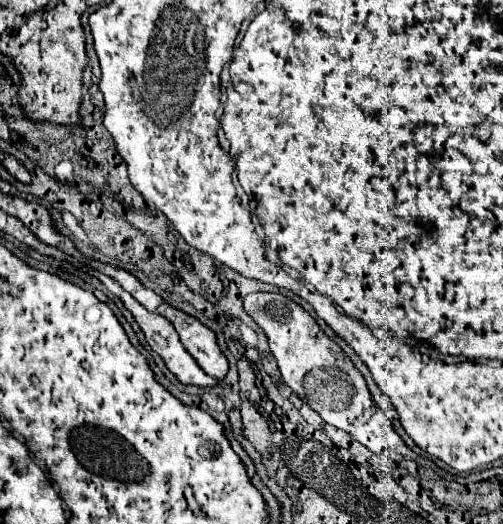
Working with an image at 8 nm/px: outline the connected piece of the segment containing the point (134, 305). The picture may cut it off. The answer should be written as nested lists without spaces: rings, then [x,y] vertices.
[[[89,267],[89,271],[87,271],[89,275],[93,275],[93,277],[97,277],[111,293],[115,293],[121,301],[123,301],[123,305],[125,305],[125,309],[135,317],[135,321],[137,321],[137,325],[141,327],[141,331],[145,333],[145,339],[147,339],[147,343],[149,343],[149,347],[165,361],[165,365],[167,365],[167,369],[183,383],[183,385],[197,385],[197,387],[215,387],[217,385],[217,381],[211,377],[211,375],[207,375],[207,373],[203,373],[203,369],[199,369],[199,365],[197,365],[197,361],[183,349],[183,345],[181,345],[181,341],[179,341],[179,335],[177,335],[177,331],[173,329],[173,325],[171,325],[171,321],[167,321],[165,317],[161,317],[161,315],[157,315],[157,313],[153,313],[153,311],[147,311],[137,299],[133,299],[125,289],[121,289],[111,277],[107,277],[107,275],[103,275],[103,273],[97,273],[97,271],[93,271],[91,267]]]

